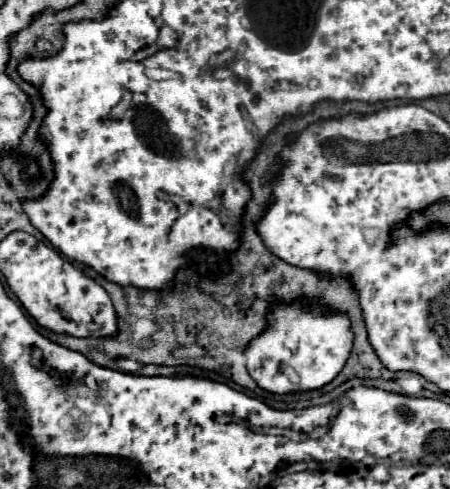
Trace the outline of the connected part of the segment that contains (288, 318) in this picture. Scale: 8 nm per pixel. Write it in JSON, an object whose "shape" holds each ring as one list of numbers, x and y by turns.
{"shape":[[297,296,291,302,273,298,267,304,265,330,245,348,249,376,267,392,305,392,329,384,345,366,353,348,353,326,347,312,323,308,311,298]]}

